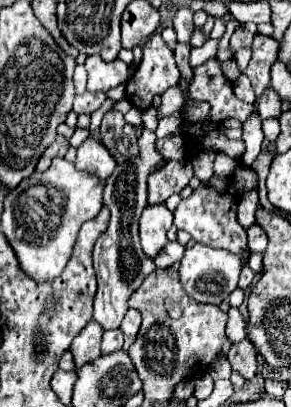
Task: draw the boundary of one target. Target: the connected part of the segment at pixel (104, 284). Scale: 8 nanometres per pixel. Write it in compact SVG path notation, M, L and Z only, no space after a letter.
M143 130L139 136L139 158L131 158L125 166L117 166L113 174L105 182L103 204L111 212L109 228L97 238L93 248L93 268L97 274L97 296L95 296L95 312L93 318L105 328L119 328L125 312L129 310L127 300L135 292L135 288L151 274L155 266L151 258L147 258L139 244L139 216L147 206L147 176L151 168L159 164L163 156L155 150L155 138L151 130Z

